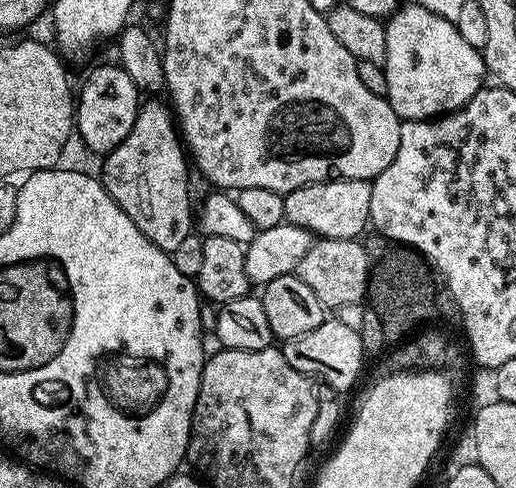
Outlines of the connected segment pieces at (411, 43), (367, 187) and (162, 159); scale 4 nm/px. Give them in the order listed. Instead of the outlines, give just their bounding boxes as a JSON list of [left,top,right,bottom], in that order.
[[382,2,486,121],[284,180,371,240],[102,103,194,254]]

